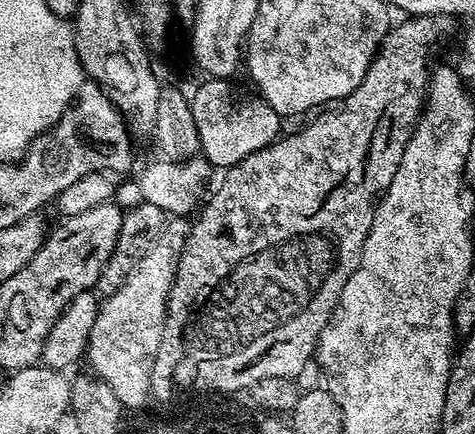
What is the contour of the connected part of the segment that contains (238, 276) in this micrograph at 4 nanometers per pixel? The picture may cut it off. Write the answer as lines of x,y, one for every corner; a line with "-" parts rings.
411,16
403,21
403,24
395,23
391,27
371,62
367,76
352,94
348,94
345,100
341,101
340,106
334,108
335,112
326,112
323,116
316,117
311,124
304,125
299,132
294,132
291,136
283,135
266,148
258,149
255,153
248,154
238,164
230,166
225,173
227,176
222,180
222,185
214,193
210,192
208,199
201,205
197,213
198,221
195,224
191,223
186,233
186,241
178,259
178,269
166,299
166,324
172,324
172,330
178,330
178,332
180,332
180,326
186,326
182,332
186,332
188,336
188,344
190,344
188,354
198,354
198,366
202,369
202,372
197,372
194,360
190,360
192,364
182,369
184,376
189,376
191,379
200,377
204,385
218,385
218,394
236,394
239,393
236,391
240,388
249,390
253,384
260,382
263,375
261,371
254,372
254,332
258,336
270,336
270,340
263,342
262,348
270,352
268,375
272,378
295,379
304,366
312,361
318,347
318,335
324,330
335,306
338,305
338,299
344,290
344,282
352,278
360,262
360,254
364,250
368,230
372,230
374,213
378,211
378,201
382,199
383,192
392,182
400,166
400,158
404,158
404,150
408,146
410,136
414,132
414,125
418,123
426,102
426,90
430,86
432,71
430,55
433,54
434,47
442,36
443,21
437,16

